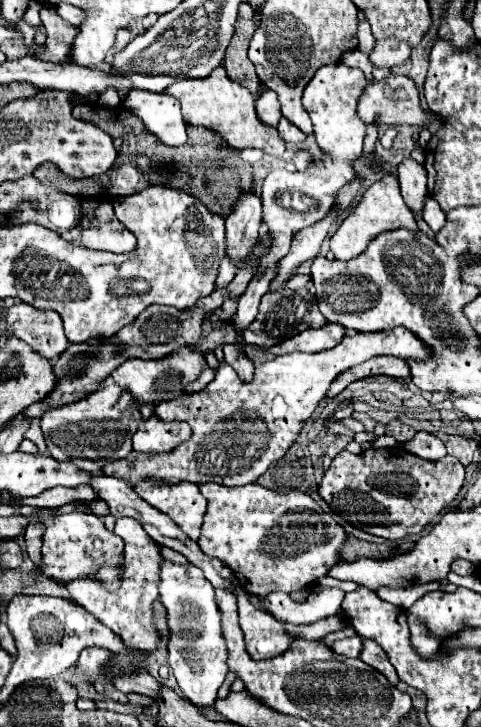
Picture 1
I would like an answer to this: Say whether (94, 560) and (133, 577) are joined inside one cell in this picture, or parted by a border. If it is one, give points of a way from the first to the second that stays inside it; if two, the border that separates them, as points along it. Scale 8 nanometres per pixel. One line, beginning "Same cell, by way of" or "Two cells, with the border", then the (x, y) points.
Two cells, with the border (75, 580), (92, 578), (100, 582), (101, 586), (104, 586), (105, 590), (108, 590), (111, 594), (118, 591), (121, 576), (123, 575), (125, 544)

